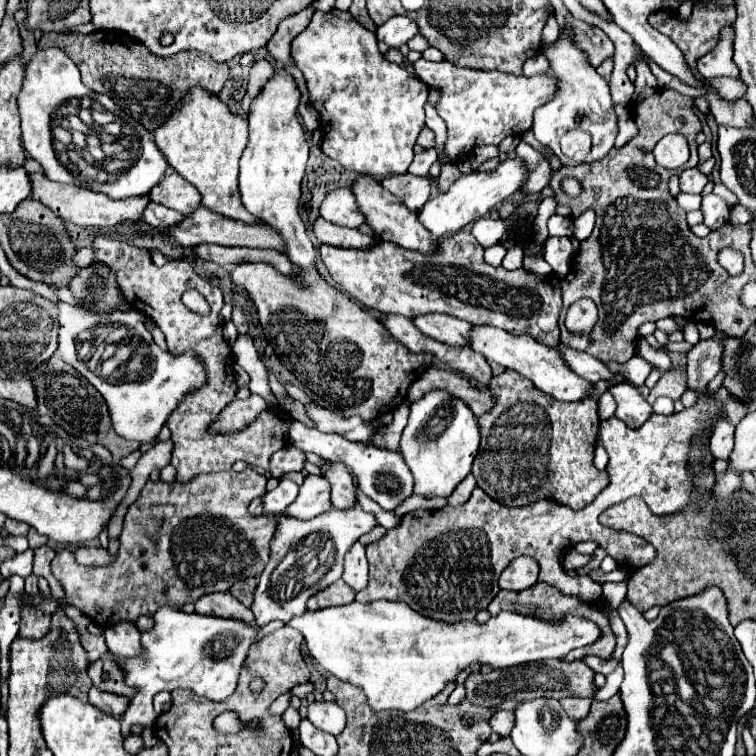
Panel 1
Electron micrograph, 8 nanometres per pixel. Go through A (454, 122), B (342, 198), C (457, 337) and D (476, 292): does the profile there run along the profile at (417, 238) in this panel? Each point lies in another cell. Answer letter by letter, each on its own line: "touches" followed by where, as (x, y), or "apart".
A: apart
B: touches (358, 204)
C: apart
D: touches (410, 249)

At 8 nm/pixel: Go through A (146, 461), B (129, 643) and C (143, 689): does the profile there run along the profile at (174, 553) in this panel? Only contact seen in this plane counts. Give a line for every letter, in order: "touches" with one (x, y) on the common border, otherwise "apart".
A: touches (138, 493)
B: touches (120, 621)
C: touches (167, 605)

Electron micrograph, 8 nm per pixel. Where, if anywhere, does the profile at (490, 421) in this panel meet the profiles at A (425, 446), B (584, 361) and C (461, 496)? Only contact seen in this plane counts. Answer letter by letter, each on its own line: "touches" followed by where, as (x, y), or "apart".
A: touches (478, 445)
B: touches (603, 380)
C: touches (474, 479)

